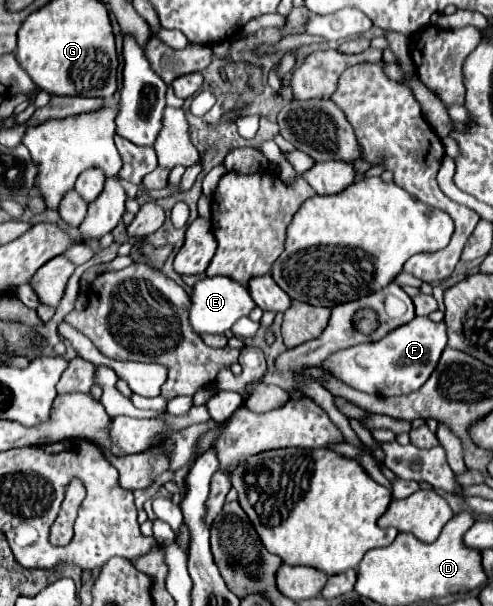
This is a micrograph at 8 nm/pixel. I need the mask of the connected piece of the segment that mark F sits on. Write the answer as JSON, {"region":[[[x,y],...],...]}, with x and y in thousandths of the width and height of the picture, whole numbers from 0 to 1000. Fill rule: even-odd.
{"region":[[[840,525],[836,531],[803,541],[767,564],[738,564],[677,581],[653,597],[653,607],[690,630],[746,650],[771,650],[779,657],[844,647],[884,607],[897,578],[905,574],[905,535],[876,531],[872,525]]]}

